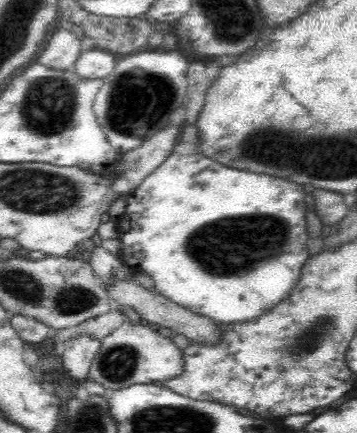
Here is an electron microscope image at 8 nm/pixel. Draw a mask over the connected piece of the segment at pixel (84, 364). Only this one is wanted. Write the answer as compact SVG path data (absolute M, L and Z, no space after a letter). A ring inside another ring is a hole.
M76 336L64 342L61 349L62 364L64 370L69 372L68 376L78 381L78 384L90 380L90 366L95 354L98 352L100 340L89 336Z

